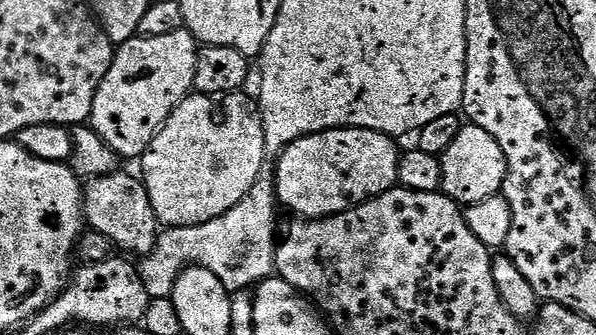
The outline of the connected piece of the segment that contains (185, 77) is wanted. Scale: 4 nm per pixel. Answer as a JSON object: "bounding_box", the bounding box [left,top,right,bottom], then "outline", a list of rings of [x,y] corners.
{"bounding_box":[91,28,199,159],"outline":[[[186,28],[154,37],[138,35],[119,46],[110,70],[97,88],[91,118],[91,128],[116,151],[118,158],[140,159],[171,111],[194,92],[198,52],[199,43]]]}

